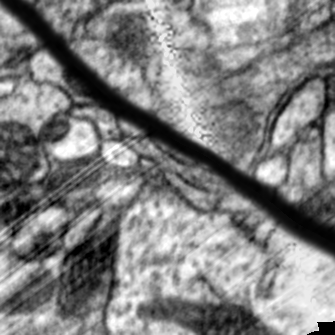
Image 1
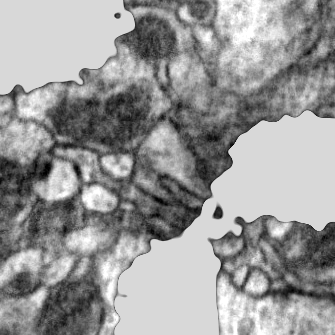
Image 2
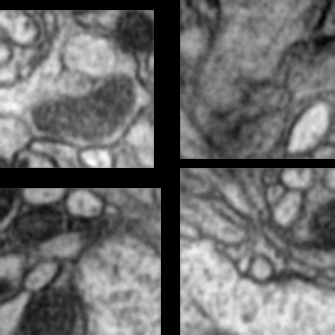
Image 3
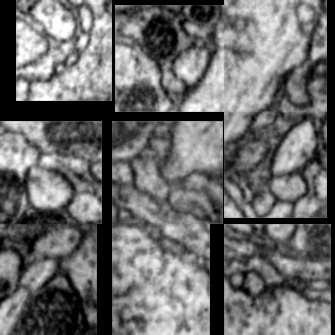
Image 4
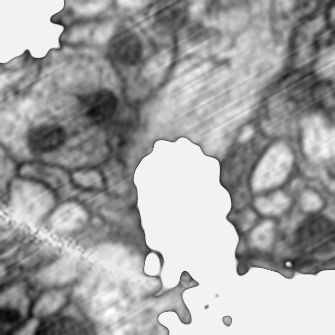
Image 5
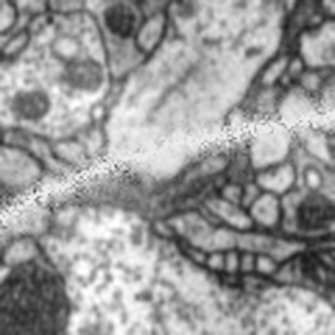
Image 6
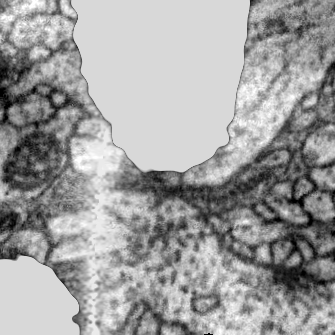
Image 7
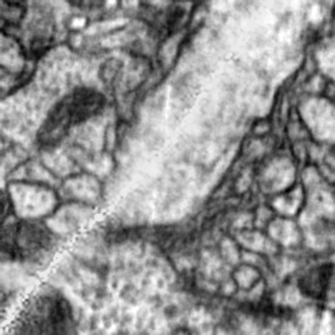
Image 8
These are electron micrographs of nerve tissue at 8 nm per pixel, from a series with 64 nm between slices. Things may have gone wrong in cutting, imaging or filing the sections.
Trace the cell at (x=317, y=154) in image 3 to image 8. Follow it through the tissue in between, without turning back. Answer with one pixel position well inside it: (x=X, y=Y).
(x=332, y=214)

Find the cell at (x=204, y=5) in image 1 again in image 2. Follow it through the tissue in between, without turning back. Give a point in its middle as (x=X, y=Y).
(x=268, y=10)

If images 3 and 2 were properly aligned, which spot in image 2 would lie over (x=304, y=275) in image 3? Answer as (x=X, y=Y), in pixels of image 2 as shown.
(x=301, y=289)

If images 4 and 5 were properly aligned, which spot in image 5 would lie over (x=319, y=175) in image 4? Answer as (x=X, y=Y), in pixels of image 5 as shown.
(x=299, y=189)

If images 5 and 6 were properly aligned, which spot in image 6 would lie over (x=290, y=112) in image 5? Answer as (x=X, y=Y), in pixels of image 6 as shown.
(x=277, y=98)

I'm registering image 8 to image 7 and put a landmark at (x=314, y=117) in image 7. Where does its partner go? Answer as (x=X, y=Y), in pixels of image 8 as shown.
(x=266, y=143)

